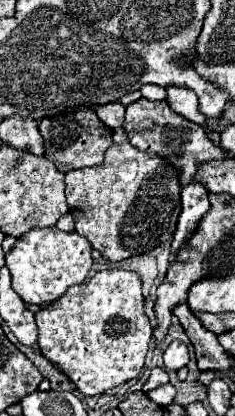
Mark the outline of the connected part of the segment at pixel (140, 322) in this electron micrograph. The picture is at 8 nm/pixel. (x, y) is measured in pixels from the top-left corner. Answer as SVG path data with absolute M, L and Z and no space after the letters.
M123 269L97 271L89 281L69 287L67 293L59 297L55 303L51 303L47 309L39 309L35 313L35 321L39 327L37 343L41 347L41 353L49 361L57 363L83 395L99 395L111 387L117 387L137 377L143 369L149 339L153 333L153 327L143 311L141 277L135 271Z

